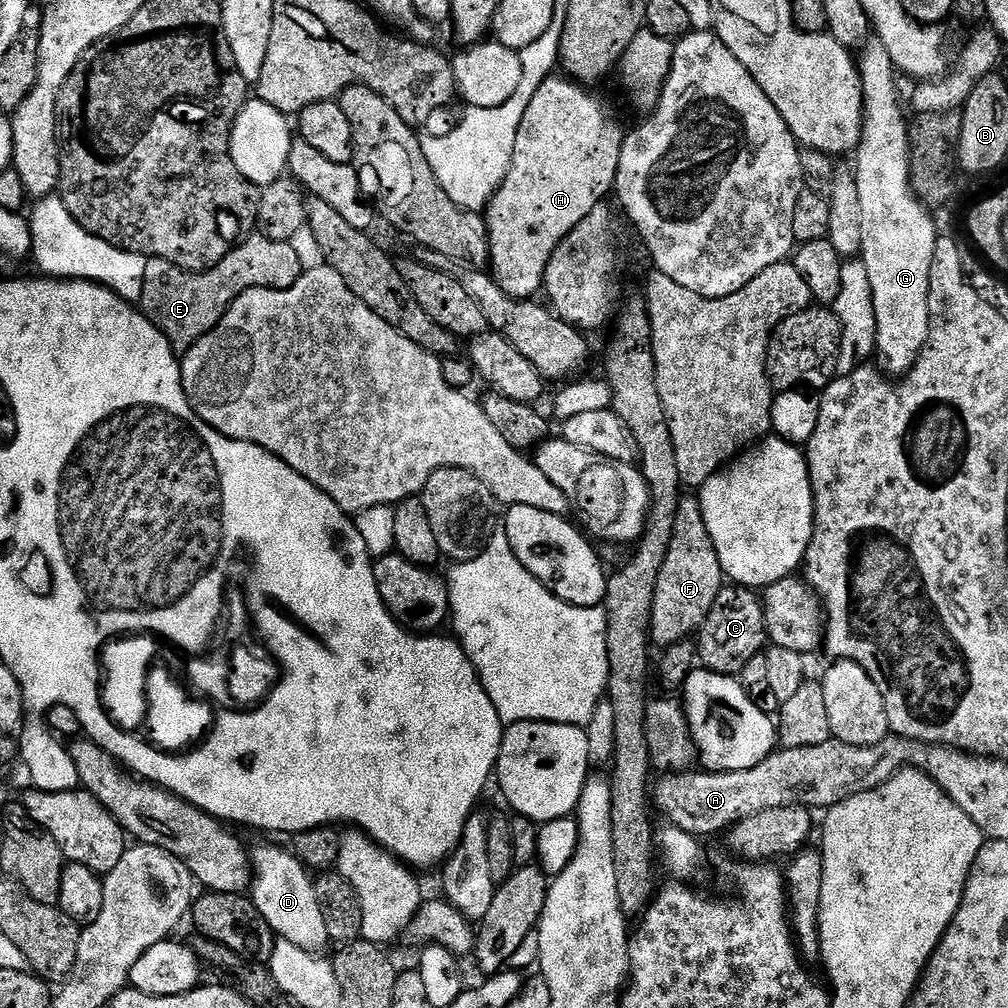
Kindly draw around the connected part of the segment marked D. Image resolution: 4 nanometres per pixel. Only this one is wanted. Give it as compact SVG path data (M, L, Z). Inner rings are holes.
M264 844L261 848L251 849L254 875L250 899L279 939L294 942L294 946L302 946L302 950L307 952L323 953L323 948L329 947L330 941L326 921L323 920L322 910L318 906L313 877L300 859L287 847L284 848Z

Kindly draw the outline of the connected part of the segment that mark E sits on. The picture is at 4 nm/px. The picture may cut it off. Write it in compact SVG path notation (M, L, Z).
M253 234L236 245L236 249L222 262L204 272L187 272L174 262L153 256L146 262L146 278L142 282L142 296L138 303L141 312L161 332L177 353L191 350L206 334L222 322L226 310L243 292L251 288L282 290L294 286L305 272L294 246L286 240L272 240L263 234Z

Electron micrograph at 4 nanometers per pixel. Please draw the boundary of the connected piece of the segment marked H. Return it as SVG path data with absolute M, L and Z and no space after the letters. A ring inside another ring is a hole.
M560 74L548 76L546 82L542 82L542 86L538 86L538 90L534 90L534 98L530 98L530 106L526 106L526 114L522 114L522 122L518 126L518 138L514 142L514 154L508 176L502 182L500 189L492 195L492 201L488 203L486 219L490 238L490 275L496 279L500 289L513 300L531 300L537 295L535 292L539 293L543 289L546 266L550 262L550 254L554 254L558 242L562 242L562 238L566 238L566 234L570 234L570 230L574 230L574 226L578 226L578 222L582 222L582 218L586 218L586 214L590 214L590 210L594 210L594 206L605 203L616 187L618 162L622 154L626 132L625 129L620 129L620 124L612 117L611 110L604 108L603 102L588 92L591 91L585 85L578 84L575 79L565 78Z

